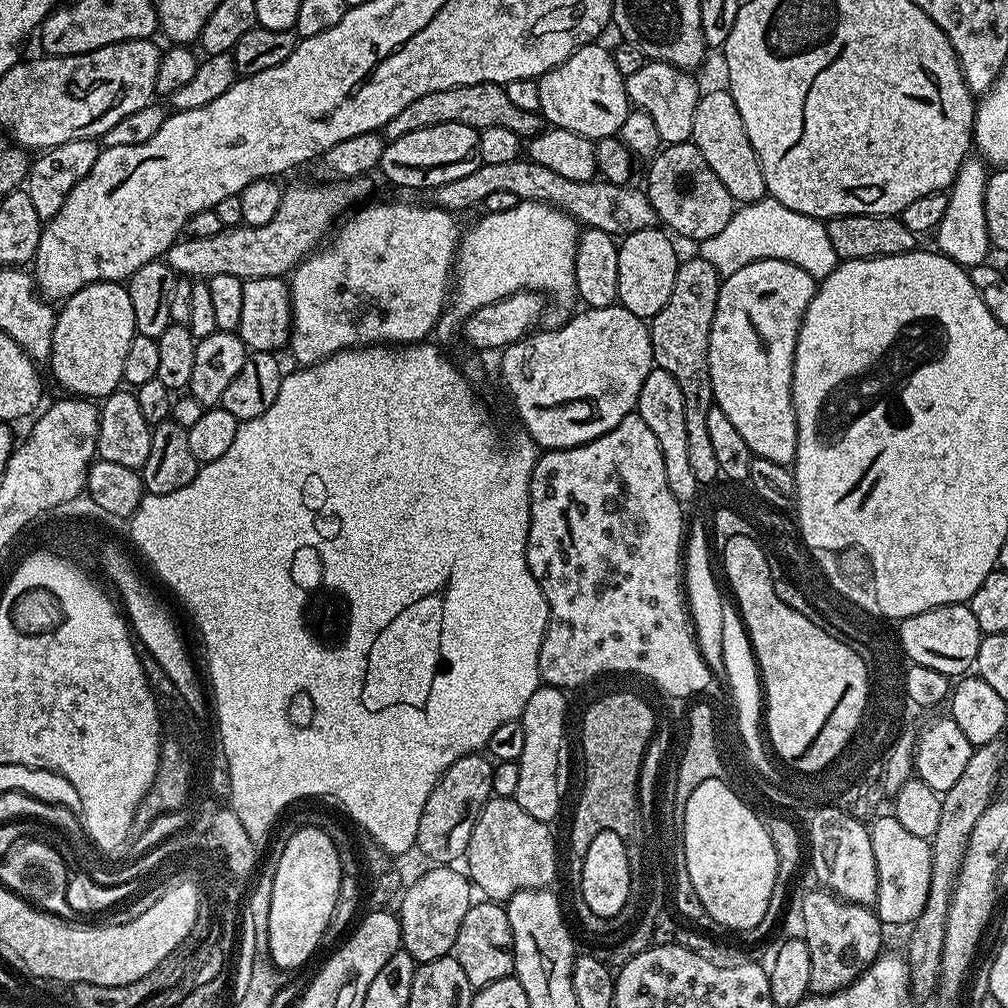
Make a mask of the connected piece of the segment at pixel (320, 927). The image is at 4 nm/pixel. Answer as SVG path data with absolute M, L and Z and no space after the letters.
M301 826L295 830L288 832L288 841L284 844L284 849L280 852L280 857L276 860L276 866L271 869L273 874L273 890L270 896L270 916L269 916L269 956L272 963L280 970L286 968L300 968L312 955L316 952L316 947L321 947L324 944L324 931L330 922L330 918L334 914L334 906L338 898L338 890L340 889L340 877L342 875L342 861L338 850L334 846L334 842L322 829L312 828L309 826Z

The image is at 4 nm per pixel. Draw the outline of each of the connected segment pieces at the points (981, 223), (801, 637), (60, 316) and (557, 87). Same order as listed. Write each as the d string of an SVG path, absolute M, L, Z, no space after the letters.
M969 158L962 162L956 180L948 192L946 214L942 214L942 222L936 228L935 247L945 256L949 256L955 264L971 266L983 264L989 259L990 245L986 230L986 182L990 172L985 161L980 158Z
M736 545L731 558L732 584L736 584L735 600L745 608L748 625L756 636L753 650L762 677L771 751L781 761L792 760L792 764L800 768L820 768L820 764L824 764L824 760L828 760L828 756L844 744L844 736L852 732L852 724L856 724L856 716L860 716L860 704L864 704L864 668L860 668L860 660L856 660L844 644L828 640L828 636L820 632L822 626L778 598L772 576L764 569L764 556L759 556L753 548Z
M100 280L97 284L78 290L63 301L62 307L56 313L50 357L53 378L68 391L65 393L76 398L103 398L110 395L121 387L124 378L122 366L126 366L126 354L130 351L130 342L137 334L134 306L130 302L130 294L123 283Z
M600 42L582 46L570 54L566 62L539 77L542 94L539 115L551 127L582 134L593 142L617 135L630 111L625 79L614 62L612 52L604 49Z

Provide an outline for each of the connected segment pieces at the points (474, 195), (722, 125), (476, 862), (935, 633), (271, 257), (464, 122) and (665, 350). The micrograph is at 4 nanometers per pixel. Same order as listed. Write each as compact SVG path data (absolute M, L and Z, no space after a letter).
M517 158L510 162L494 162L481 164L474 174L466 174L466 178L458 178L458 182L446 182L442 186L431 189L430 200L435 207L445 208L450 213L460 213L462 208L483 205L484 199L498 190L507 190L514 194L517 201L529 200L542 202L568 213L573 220L589 228L606 230L610 235L619 237L634 230L651 228L657 223L656 212L648 200L647 191L640 192L633 186L609 184L603 178L586 182L570 182L570 178L562 178L562 174L554 174L550 166L538 166L538 162L527 158Z
M723 87L713 92L705 91L701 95L698 106L694 110L694 130L691 143L706 158L706 166L718 174L718 179L726 190L730 190L733 201L737 205L757 204L768 196L766 178L762 178L762 166L758 162L758 154L754 154L754 146L750 146L750 138L746 138L746 126L742 126L742 114L738 114L738 106L734 98Z
M492 796L474 822L473 832L470 834L466 855L466 875L477 889L485 892L487 899L492 902L506 902L515 892L527 888L548 888L551 880L556 876L556 840L545 821L526 814L522 806L518 806L515 798L506 796Z
M951 604L950 606L938 606L934 610L926 610L922 614L913 612L910 618L898 624L898 637L903 654L911 663L930 666L930 670L938 670L938 674L946 674L949 678L960 678L973 671L978 658L982 633L967 604Z
M357 178L343 182L292 184L289 188L283 189L282 202L278 205L278 211L274 214L274 218L270 218L270 222L266 226L225 228L223 232L214 234L214 238L194 238L193 236L181 238L167 252L166 262L173 272L184 278L207 278L214 274L234 274L234 278L242 281L267 276L287 277L305 256L321 247L322 241L333 231L334 225L337 223L336 215L344 211L347 213L353 205L365 199L365 197L363 198L364 182L363 179Z
M467 84L454 86L450 90L438 90L430 94L422 94L422 98L414 98L406 110L394 114L390 122L382 129L385 141L402 138L402 134L410 134L414 130L426 130L426 126L438 126L446 122L458 122L462 126L470 126L477 130L490 126L502 126L502 130L514 130L521 138L531 138L541 131L542 120L537 113L521 110L506 98L506 90L499 84Z
M699 258L685 259L676 275L674 290L670 290L670 302L666 302L666 306L662 306L662 310L658 310L658 314L653 316L650 321L652 359L655 367L666 370L666 374L673 376L674 382L678 382L678 386L682 386L682 402L686 406L686 439L688 440L690 466L694 470L694 478L698 478L701 486L714 483L716 476L721 475L718 457L714 455L714 449L710 443L710 433L706 426L706 417L710 415L710 410L714 406L710 370L708 369L708 347L721 279L720 273L714 270L714 266L710 266L710 262Z

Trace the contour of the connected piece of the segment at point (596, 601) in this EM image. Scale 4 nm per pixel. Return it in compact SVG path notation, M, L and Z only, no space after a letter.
M633 414L622 418L622 422L618 422L618 426L614 426L614 430L602 434L598 439L590 441L589 444L580 444L576 448L558 448L545 451L537 459L534 470L532 471L530 498L532 499L532 513L530 514L530 526L528 527L528 565L548 603L548 629L544 635L544 641L540 647L540 657L538 658L541 681L545 685L553 688L569 690L568 688L576 688L579 684L586 683L591 676L596 676L599 672L633 672L634 675L645 676L650 683L657 684L668 696L696 696L699 692L706 691L708 687L713 687L712 671L706 666L702 654L695 656L692 648L692 641L695 638L690 637L688 634L688 605L686 603L685 593L682 591L682 579L680 576L680 569L682 567L682 552L680 556L680 549L684 546L683 540L680 539L680 531L684 528L684 512L680 508L683 507L681 501L676 500L674 494L670 494L670 486L666 482L666 466L662 466L662 450L658 450L658 438L654 438L654 434L650 434L650 426L646 426L646 422L642 422L642 418L638 414Z

